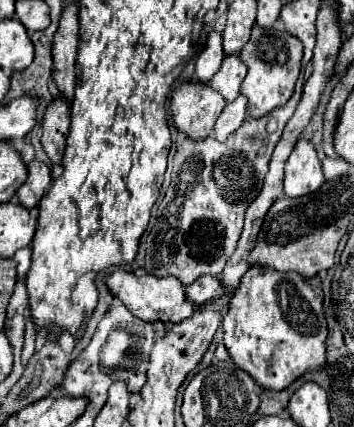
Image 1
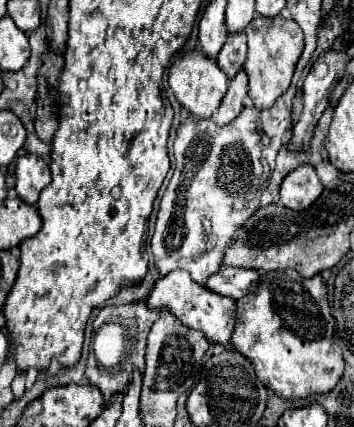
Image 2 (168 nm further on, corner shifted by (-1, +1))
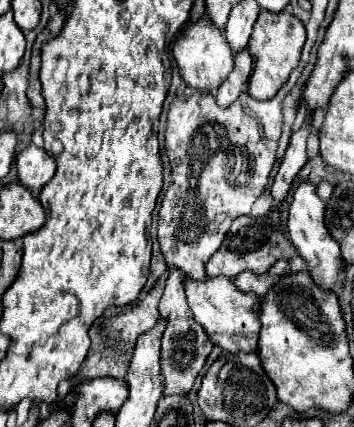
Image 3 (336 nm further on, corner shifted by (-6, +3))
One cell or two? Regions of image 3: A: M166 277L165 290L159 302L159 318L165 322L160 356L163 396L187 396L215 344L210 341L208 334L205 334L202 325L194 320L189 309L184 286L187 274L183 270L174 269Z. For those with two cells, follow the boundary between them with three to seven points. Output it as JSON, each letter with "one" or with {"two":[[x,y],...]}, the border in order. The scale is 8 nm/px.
{"A":"one"}

